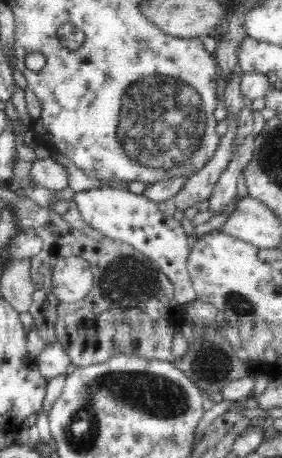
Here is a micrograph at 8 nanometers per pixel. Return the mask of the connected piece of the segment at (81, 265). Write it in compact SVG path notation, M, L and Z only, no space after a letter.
M79 255L56 261L52 271L52 294L62 302L80 302L92 288L90 263Z

